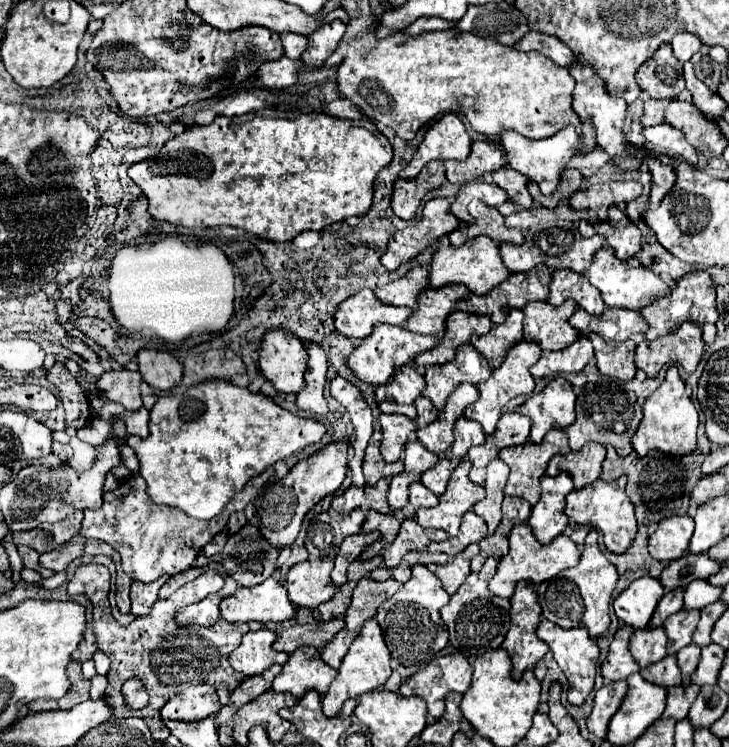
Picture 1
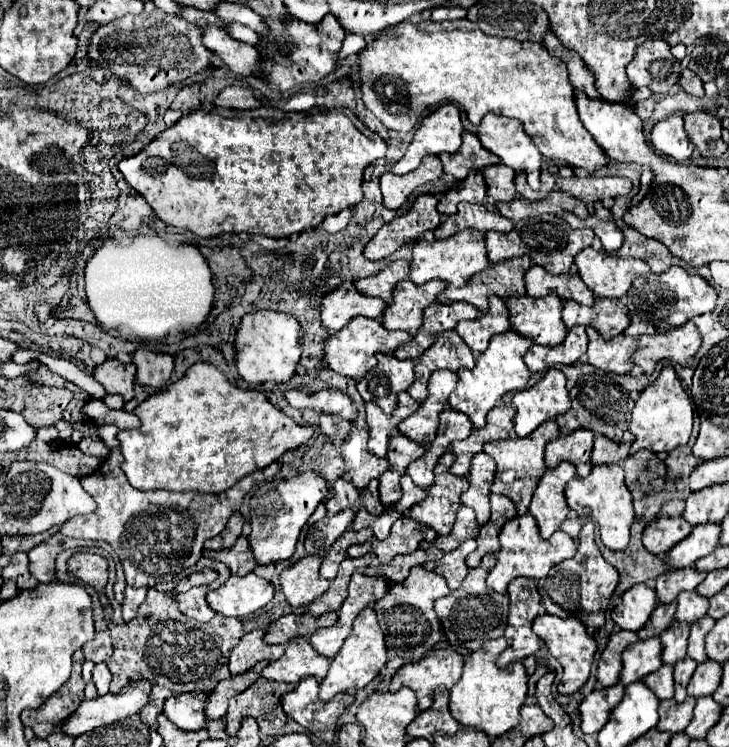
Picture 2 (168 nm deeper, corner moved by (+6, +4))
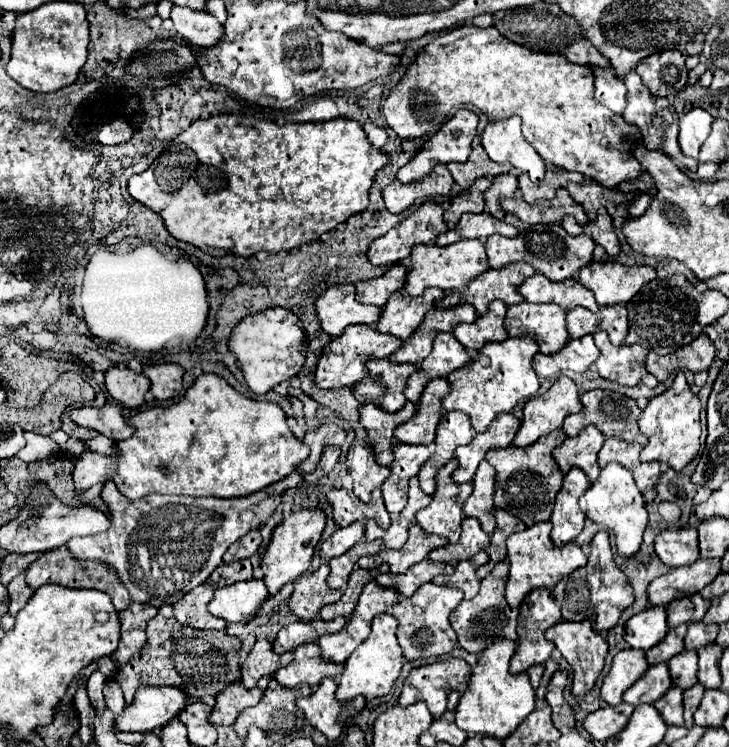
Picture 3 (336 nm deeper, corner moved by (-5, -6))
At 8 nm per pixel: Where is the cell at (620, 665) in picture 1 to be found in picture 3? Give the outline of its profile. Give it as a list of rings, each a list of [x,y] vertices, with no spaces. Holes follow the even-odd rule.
[[[627,648],[627,650],[621,650],[615,658],[613,658],[613,664],[611,664],[611,670],[609,674],[605,676],[603,680],[603,686],[601,686],[601,698],[611,704],[611,706],[617,706],[621,702],[621,696],[623,692],[635,684],[635,680],[639,680],[645,670],[649,668],[647,664],[647,658],[645,658],[645,652],[643,650],[637,650],[637,648]]]

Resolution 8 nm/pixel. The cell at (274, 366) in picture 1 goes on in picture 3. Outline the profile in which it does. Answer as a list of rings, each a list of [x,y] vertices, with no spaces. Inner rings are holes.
[[[279,306],[245,316],[233,328],[229,348],[235,352],[245,382],[255,394],[267,394],[279,382],[291,380],[305,364],[305,332],[299,326],[299,318]]]

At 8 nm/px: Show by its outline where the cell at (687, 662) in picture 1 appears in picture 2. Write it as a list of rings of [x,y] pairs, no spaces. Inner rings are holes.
[[[684,658],[684,660],[676,662],[676,666],[674,666],[674,680],[676,680],[674,700],[676,700],[676,702],[684,702],[684,698],[686,698],[686,686],[688,686],[688,682],[690,682],[696,666],[698,666],[698,664],[692,662],[690,658]]]

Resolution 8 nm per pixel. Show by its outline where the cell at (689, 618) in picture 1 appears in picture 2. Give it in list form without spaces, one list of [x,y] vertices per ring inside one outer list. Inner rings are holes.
[[[674,622],[672,630],[664,630],[660,634],[662,642],[662,662],[674,666],[678,660],[686,656],[686,644],[688,644],[688,628],[684,622]]]

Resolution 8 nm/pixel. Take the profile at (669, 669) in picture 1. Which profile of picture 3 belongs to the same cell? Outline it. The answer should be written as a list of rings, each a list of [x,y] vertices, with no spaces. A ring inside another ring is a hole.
[[[671,686],[653,706],[661,712],[663,720],[667,722],[667,726],[675,724],[681,726],[683,724],[683,692],[679,692],[679,688]]]

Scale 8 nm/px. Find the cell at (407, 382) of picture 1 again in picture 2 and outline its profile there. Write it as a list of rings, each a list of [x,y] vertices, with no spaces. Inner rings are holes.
[[[378,354],[378,364],[356,384],[364,402],[376,402],[384,412],[396,408],[396,394],[414,382],[414,360],[398,360],[392,354]]]

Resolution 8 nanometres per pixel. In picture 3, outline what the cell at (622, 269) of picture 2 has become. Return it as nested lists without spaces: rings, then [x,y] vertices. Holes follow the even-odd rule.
[[[593,260],[579,270],[579,282],[595,294],[599,306],[627,304],[655,276],[651,266],[623,266],[615,260]]]

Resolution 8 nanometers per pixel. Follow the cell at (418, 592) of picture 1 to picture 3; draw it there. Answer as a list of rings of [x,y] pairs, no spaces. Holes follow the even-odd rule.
[[[431,582],[423,584],[413,596],[401,598],[393,606],[393,616],[399,620],[397,638],[405,660],[433,660],[449,654],[457,644],[457,634],[449,624],[451,610],[463,600],[463,592],[451,586],[435,586]]]

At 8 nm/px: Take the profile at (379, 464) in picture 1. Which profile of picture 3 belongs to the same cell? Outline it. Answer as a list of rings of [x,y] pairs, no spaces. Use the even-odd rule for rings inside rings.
[[[361,446],[355,452],[351,452],[347,456],[347,468],[355,482],[353,492],[363,502],[369,502],[371,492],[375,488],[381,488],[381,484],[389,476],[389,468],[375,464],[375,454],[373,454],[373,448],[369,446]]]

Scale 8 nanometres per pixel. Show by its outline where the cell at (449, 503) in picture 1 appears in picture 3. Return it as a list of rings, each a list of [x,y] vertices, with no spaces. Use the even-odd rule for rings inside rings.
[[[447,462],[437,472],[437,490],[433,494],[433,502],[417,512],[419,526],[429,534],[439,534],[449,542],[457,542],[461,536],[463,522],[463,504],[471,494],[471,484],[457,484],[451,480],[457,462]]]

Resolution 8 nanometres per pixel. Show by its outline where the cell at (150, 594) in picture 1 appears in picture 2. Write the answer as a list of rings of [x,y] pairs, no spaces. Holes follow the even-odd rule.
[[[126,588],[126,598],[122,602],[122,612],[124,612],[124,622],[132,620],[136,616],[138,606],[146,600],[146,592],[148,588]]]

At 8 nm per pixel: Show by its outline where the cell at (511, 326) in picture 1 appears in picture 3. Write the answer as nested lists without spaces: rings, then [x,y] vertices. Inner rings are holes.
[[[495,300],[485,316],[479,316],[473,324],[459,324],[453,330],[453,336],[457,336],[457,340],[463,342],[469,352],[479,352],[479,348],[489,342],[503,342],[505,338],[509,338],[503,326],[505,312],[507,306],[501,300]]]

